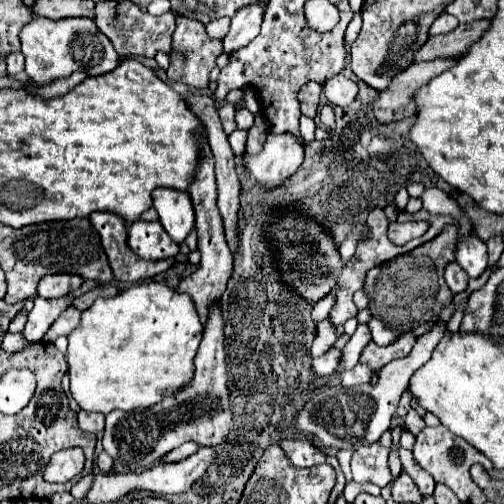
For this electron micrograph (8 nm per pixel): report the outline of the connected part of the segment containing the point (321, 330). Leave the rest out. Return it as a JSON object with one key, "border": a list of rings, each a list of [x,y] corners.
{"border":[[[324,318],[322,322],[318,322],[316,338],[312,344],[312,356],[316,358],[316,356],[324,354],[334,342],[336,342],[336,326],[328,318]]]}

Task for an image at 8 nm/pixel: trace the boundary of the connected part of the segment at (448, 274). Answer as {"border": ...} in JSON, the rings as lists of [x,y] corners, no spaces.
{"border":[[[450,262],[448,266],[446,266],[446,272],[444,272],[444,278],[446,278],[446,284],[448,284],[448,288],[454,292],[454,294],[458,294],[458,292],[462,292],[462,290],[466,290],[466,286],[468,286],[468,274],[456,264],[456,262]]]}

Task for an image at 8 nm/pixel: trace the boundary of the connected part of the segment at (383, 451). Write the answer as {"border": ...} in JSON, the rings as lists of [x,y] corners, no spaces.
{"border":[[[378,442],[372,444],[372,446],[362,446],[354,452],[352,456],[352,478],[354,482],[372,482],[380,488],[384,488],[386,484],[390,484],[392,480],[392,474],[390,474],[390,468],[388,468],[388,448],[382,448]]]}

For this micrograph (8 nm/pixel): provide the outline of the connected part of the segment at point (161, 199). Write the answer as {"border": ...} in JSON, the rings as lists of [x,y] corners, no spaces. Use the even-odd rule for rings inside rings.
{"border":[[[156,188],[152,192],[152,198],[154,208],[160,216],[160,224],[176,244],[182,244],[186,236],[194,230],[194,208],[188,192]]]}

